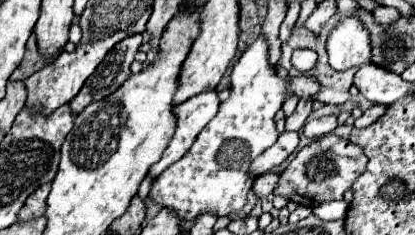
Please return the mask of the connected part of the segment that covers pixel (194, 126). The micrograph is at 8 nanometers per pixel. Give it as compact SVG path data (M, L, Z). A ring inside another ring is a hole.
M209 89L175 107L177 131L175 131L169 147L165 149L163 157L149 169L149 175L157 177L171 163L179 161L189 151L189 147L193 145L193 141L201 133L201 129L215 117L219 103L221 101L217 97L217 89Z

